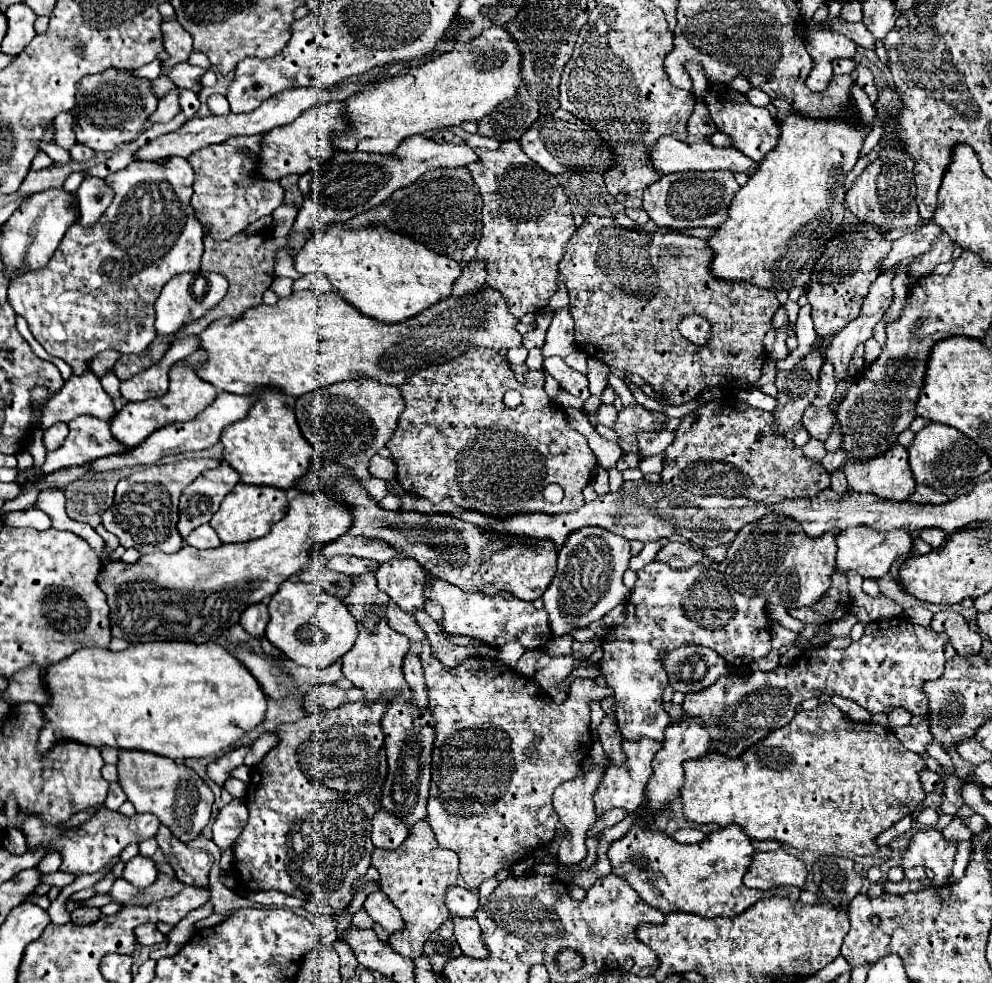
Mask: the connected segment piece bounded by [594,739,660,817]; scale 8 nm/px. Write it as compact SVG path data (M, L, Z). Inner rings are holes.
M640 739L638 743L624 741L622 749L628 755L628 763L624 767L610 767L610 769L606 769L598 789L594 793L596 817L602 817L612 807L622 807L626 811L634 811L644 801L644 789L646 789L648 779L650 779L650 761L654 759L656 751L660 749L660 743L654 743L650 739Z

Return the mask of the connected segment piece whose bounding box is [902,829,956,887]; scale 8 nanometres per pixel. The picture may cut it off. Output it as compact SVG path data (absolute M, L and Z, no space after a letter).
M924 829L912 835L910 847L902 859L902 867L904 869L916 867L916 865L928 867L936 873L934 887L944 887L948 885L954 853L956 853L956 843L946 841L940 831Z

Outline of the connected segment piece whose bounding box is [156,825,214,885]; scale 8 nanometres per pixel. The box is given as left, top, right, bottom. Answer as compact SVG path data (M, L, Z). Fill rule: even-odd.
M166 825L158 827L156 841L162 847L166 861L172 863L176 877L188 885L206 885L208 873L214 863L212 855L202 849L190 849L178 837L174 839L172 831Z

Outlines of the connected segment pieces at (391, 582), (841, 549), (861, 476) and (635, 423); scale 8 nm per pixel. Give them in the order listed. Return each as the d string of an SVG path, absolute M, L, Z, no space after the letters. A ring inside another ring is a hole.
M390 559L382 563L376 571L376 581L380 591L386 591L390 599L404 611L424 607L422 587L426 585L426 569L422 569L414 559Z
M858 525L858 527L852 527L852 529L842 531L836 537L836 545L838 545L836 569L840 573L846 573L848 569L854 569L862 577L878 579L878 577L884 577L884 573L890 571L890 567L894 565L894 561L898 557L906 557L906 555L912 553L914 535L910 531L906 531L906 529L898 529L898 531L876 531L872 527Z
M892 445L886 453L878 457L848 459L844 463L844 473L846 473L850 489L854 489L856 493L874 493L890 501L908 501L908 497L914 493L914 487L916 487L916 481L908 465L908 453L902 445Z
M630 405L622 407L618 413L618 421L614 425L614 431L620 433L622 441L620 447L626 453L638 453L638 441L634 437L636 429L646 429L646 431L658 431L660 425L666 421L662 413L650 413L642 405Z

